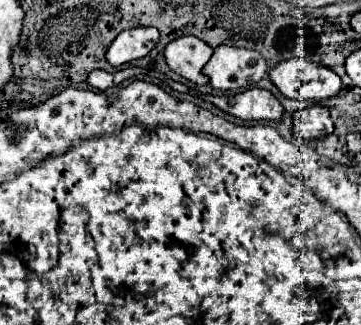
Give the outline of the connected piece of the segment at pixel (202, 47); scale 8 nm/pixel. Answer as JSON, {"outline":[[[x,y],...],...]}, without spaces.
{"outline":[[[193,35],[173,39],[171,43],[165,45],[163,55],[167,59],[167,65],[177,75],[181,75],[197,85],[209,83],[209,77],[203,73],[203,67],[211,59],[213,49],[207,43],[203,43],[201,39],[197,39]]]}

